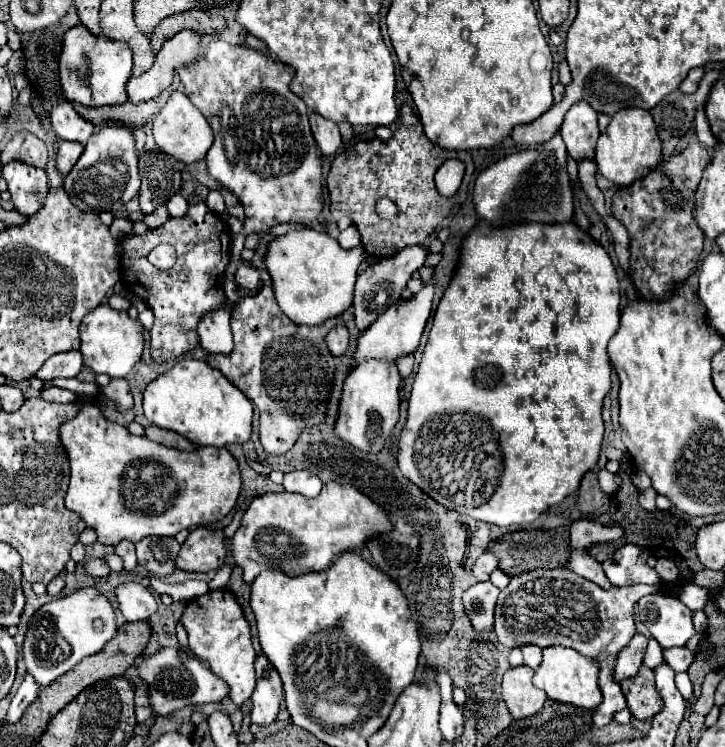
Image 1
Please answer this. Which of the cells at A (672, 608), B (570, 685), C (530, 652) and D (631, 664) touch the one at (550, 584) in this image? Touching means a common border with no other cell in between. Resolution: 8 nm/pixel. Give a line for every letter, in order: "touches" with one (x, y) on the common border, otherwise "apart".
A: touches (646, 594)
B: touches (589, 658)
C: touches (532, 644)
D: touches (617, 655)

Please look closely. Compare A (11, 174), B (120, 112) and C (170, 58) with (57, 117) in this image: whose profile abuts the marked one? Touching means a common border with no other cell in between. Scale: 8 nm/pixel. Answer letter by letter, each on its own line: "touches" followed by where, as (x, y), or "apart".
A: apart
B: touches (82, 116)
C: apart

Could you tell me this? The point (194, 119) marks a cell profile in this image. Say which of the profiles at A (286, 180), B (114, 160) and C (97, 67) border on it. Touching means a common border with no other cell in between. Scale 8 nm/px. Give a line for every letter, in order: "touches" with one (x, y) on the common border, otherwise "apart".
A: touches (205, 120)
B: apart
C: apart

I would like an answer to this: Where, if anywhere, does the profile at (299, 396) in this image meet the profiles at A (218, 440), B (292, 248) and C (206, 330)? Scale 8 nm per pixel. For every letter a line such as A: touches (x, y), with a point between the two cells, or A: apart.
A: touches (236, 386)
B: touches (289, 317)
C: touches (232, 334)

